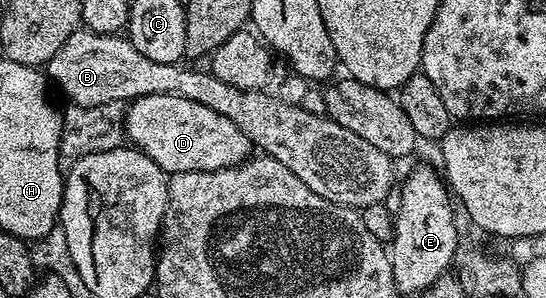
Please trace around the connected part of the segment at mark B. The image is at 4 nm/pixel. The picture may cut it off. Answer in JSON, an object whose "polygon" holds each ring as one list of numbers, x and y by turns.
{"polygon":[[79,28,64,41,63,47,59,48,55,56,46,63,45,72,48,79,52,83,54,81,62,92,71,98,69,100,74,105,93,106,113,102,125,104,143,96,169,94,183,96,184,99,194,100,195,103,212,108,220,115,226,116,243,131,256,149,261,148,262,153,286,165,291,172,295,173,295,176,299,176,299,180,303,180,303,184,307,184,307,188,311,188,311,192,323,196,323,200,331,200,331,204,354,208,379,205,384,203,388,193,395,186,394,159,379,152,379,148,375,148,372,144,367,144,367,140,355,136,355,132,350,132,348,128,335,124,335,120,326,118,324,113,312,114,311,111,304,110,301,106,267,93,269,92,267,90,235,88,235,86,221,82,213,74,199,72,191,66,183,67,184,65,181,64,159,64,158,61,148,60,147,56,143,56,134,48,128,37,124,35,99,34,93,30]]}

